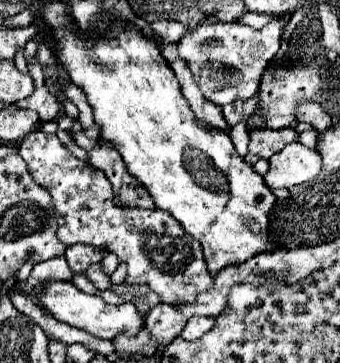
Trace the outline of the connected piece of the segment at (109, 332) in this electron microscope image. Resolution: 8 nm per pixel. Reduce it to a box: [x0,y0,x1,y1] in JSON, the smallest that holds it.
[38,282,144,340]

